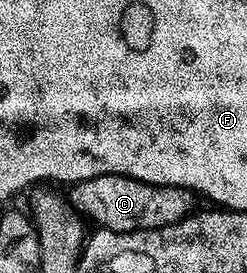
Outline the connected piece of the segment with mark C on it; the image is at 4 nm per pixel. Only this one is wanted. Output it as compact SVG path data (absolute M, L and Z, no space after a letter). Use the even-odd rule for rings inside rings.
M107 174L75 183L71 187L70 201L87 219L93 218L97 227L105 230L138 232L153 230L180 222L193 213L197 195L181 186L155 186L124 174Z

